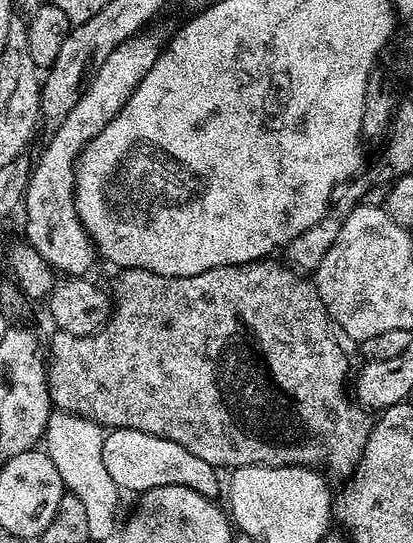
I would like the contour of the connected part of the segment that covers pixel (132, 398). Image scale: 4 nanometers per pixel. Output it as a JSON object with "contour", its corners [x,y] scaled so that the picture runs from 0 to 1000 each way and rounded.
{"contour":[[[642,473],[617,484],[581,484],[574,492],[530,492],[530,495],[508,495],[499,503],[479,503],[460,510],[441,510],[438,514],[409,514],[402,506],[385,506],[370,499],[354,495],[334,495],[332,492],[303,492],[288,501],[291,506],[281,514],[281,523],[266,529],[269,541],[276,545],[276,571],[262,597],[245,610],[230,610],[225,617],[182,617],[179,613],[160,613],[138,608],[136,619],[126,624],[126,654],[121,646],[121,667],[116,678],[116,715],[121,716],[121,731],[126,733],[128,751],[160,757],[169,762],[196,764],[201,770],[223,772],[240,779],[254,790],[310,788],[315,792],[349,792],[354,797],[380,801],[387,807],[407,807],[412,812],[429,814],[443,825],[460,829],[477,842],[489,842],[494,849],[504,849],[508,856],[525,864],[569,864],[586,858],[722,858],[763,862],[777,853],[787,869],[806,867],[818,880],[840,884],[845,877],[860,869],[862,855],[869,853],[874,840],[881,836],[881,821],[891,816],[891,801],[901,796],[906,772],[884,751],[860,740],[850,726],[833,722],[833,703],[845,703],[847,683],[843,691],[843,661],[833,656],[833,646],[823,641],[823,632],[814,626],[816,611],[809,608],[809,597],[794,586],[794,571],[780,554],[780,547],[770,540],[763,519],[753,512],[738,510],[729,501],[709,495],[705,490],[690,488],[685,483],[666,484],[666,475]]]}

